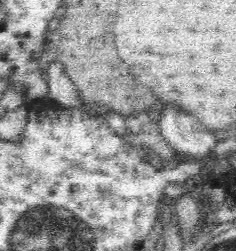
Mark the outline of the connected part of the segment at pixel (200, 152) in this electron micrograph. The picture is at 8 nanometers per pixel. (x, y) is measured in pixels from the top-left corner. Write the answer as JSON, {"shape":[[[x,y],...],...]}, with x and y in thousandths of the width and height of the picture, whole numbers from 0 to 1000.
{"shape":[[[737,422],[695,430],[669,506],[712,582],[754,610],[826,629],[894,622],[907,610],[919,554],[898,522],[839,494],[814,454],[788,454]]]}

